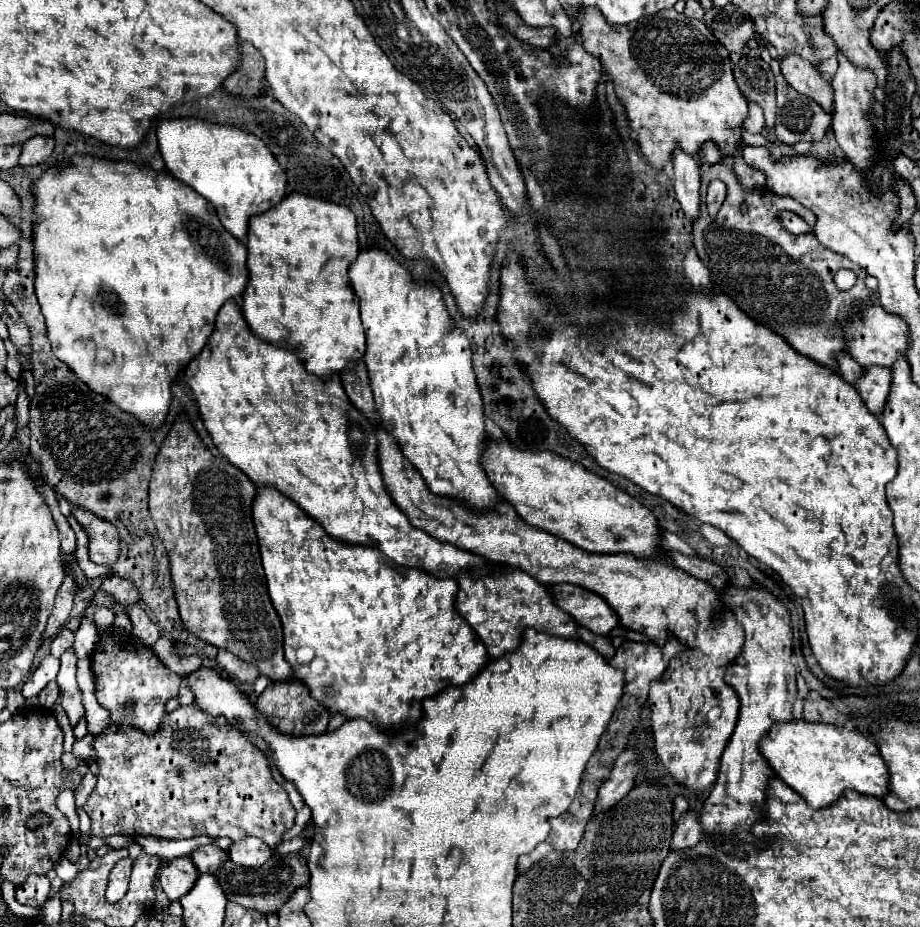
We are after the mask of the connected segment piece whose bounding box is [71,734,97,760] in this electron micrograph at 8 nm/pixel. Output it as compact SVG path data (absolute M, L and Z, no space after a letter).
M87 734L82 739L76 739L71 752L76 756L91 757L96 760L97 757L95 756L95 751L92 748L93 741L94 737L90 734Z

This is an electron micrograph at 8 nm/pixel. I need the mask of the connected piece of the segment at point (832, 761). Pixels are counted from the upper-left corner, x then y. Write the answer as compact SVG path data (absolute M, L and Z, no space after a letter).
M794 719L790 723L776 723L760 741L760 751L778 777L812 809L834 805L848 789L880 799L888 793L890 773L884 759L880 757L878 745L862 733L848 731L846 727Z

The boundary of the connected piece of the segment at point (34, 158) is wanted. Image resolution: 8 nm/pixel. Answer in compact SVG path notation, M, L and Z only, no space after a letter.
M32 137L22 145L22 155L20 155L20 167L36 167L44 163L54 149L54 139L52 137Z

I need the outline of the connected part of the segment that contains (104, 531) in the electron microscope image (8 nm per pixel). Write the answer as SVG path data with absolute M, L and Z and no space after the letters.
M72 509L72 513L88 535L90 559L98 565L114 565L118 561L118 555L120 555L118 529L112 523L96 517L90 511Z

